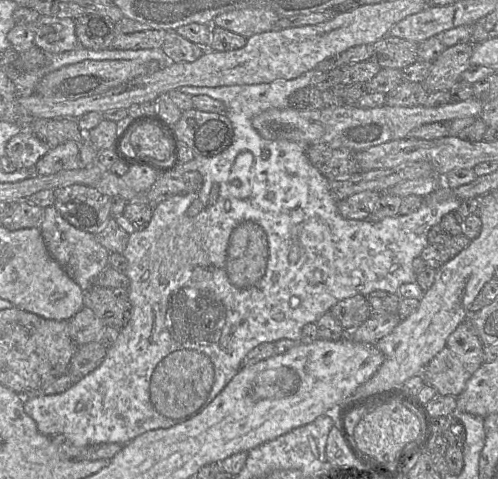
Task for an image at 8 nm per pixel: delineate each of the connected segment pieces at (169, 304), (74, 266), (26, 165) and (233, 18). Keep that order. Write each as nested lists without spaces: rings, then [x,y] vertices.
[[[314,69],[295,79],[276,80],[260,84],[218,87],[183,86],[176,89],[190,96],[206,95],[223,102],[226,107],[225,115],[230,120],[233,128],[232,142],[224,151],[215,156],[195,156],[191,161],[181,163],[179,167],[181,170],[197,171],[201,174],[201,188],[196,192],[174,195],[159,202],[153,208],[152,218],[148,226],[129,235],[126,249],[122,254],[128,263],[125,274],[130,280],[127,289],[132,306],[130,319],[120,329],[116,341],[108,346],[106,357],[100,366],[78,380],[71,388],[59,394],[30,394],[24,397],[24,411],[35,421],[40,433],[50,437],[64,435],[72,444],[80,447],[107,443],[125,445],[145,432],[170,428],[180,424],[198,415],[216,398],[238,373],[242,360],[254,347],[262,343],[276,342],[280,339],[290,339],[298,342],[302,328],[308,323],[316,323],[323,314],[329,312],[339,301],[358,294],[366,296],[374,291],[396,294],[400,285],[416,281],[417,275],[413,271],[412,262],[429,245],[427,239],[429,230],[438,225],[443,216],[457,211],[461,205],[461,200],[452,195],[452,189],[443,184],[435,192],[424,198],[423,204],[417,211],[408,215],[387,217],[377,222],[369,219],[345,219],[338,211],[338,201],[331,194],[330,181],[309,162],[305,153],[305,146],[288,140],[265,140],[252,126],[252,119],[256,115],[272,108],[287,108],[290,95],[296,90],[308,87],[315,73],[316,70]]]
[[[54,206],[44,208],[44,219],[39,229],[50,255],[83,291],[91,288],[95,278],[108,267],[110,252],[97,241],[95,234],[71,225]]]
[[[21,130],[13,136],[5,148],[5,156],[14,163],[17,169],[33,169],[49,147],[29,131]]]
[[[250,7],[217,15],[210,26],[217,26],[246,39],[274,29],[280,15],[267,7]]]

